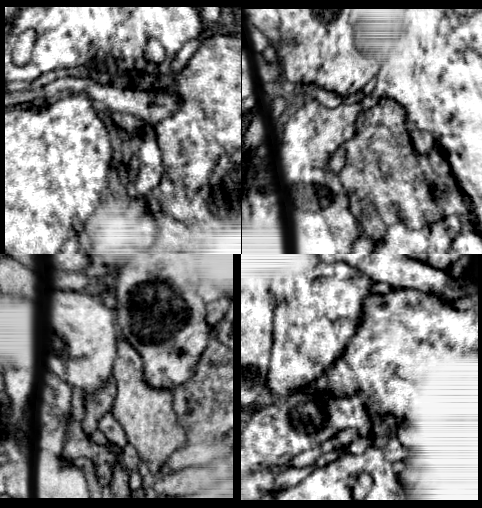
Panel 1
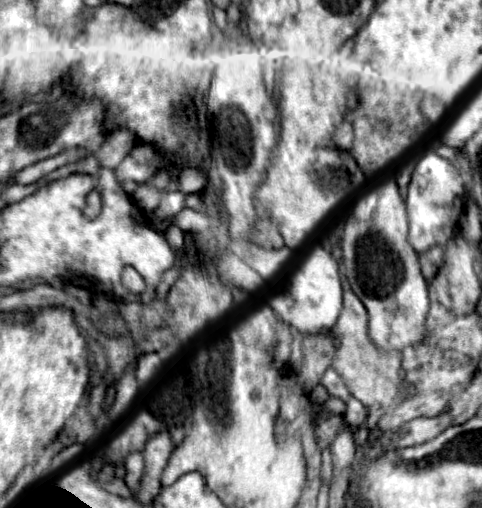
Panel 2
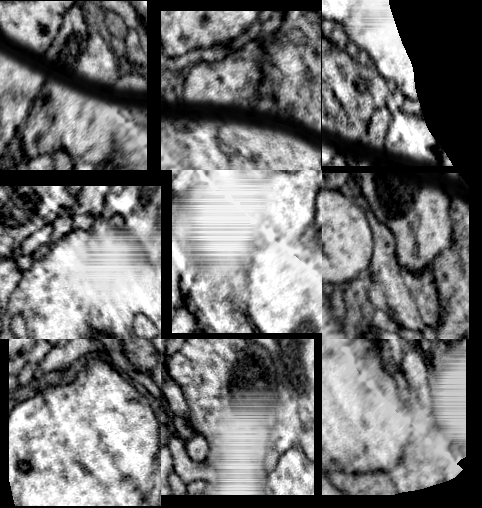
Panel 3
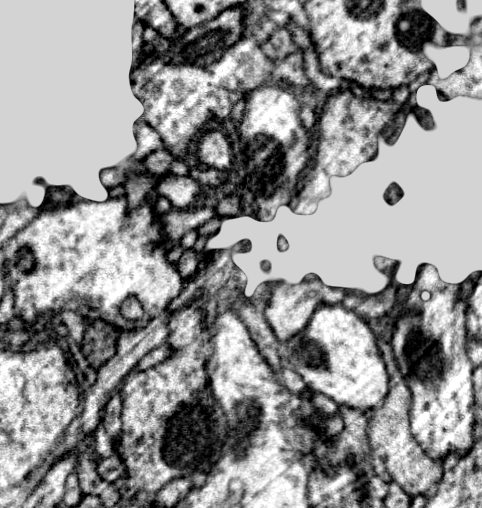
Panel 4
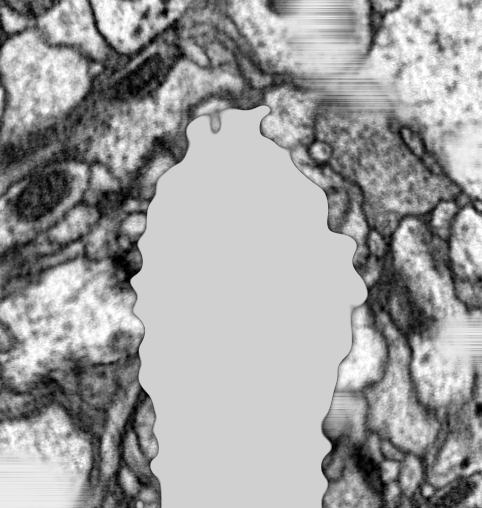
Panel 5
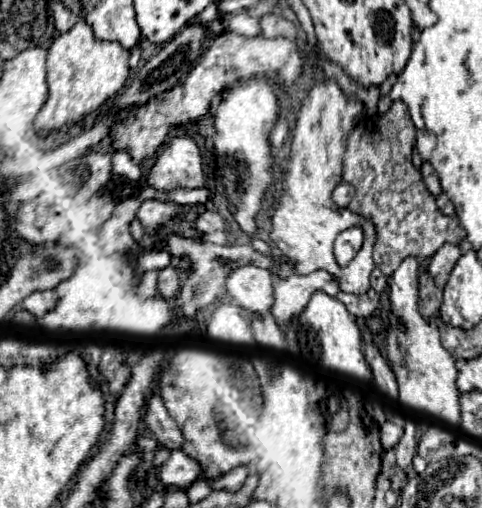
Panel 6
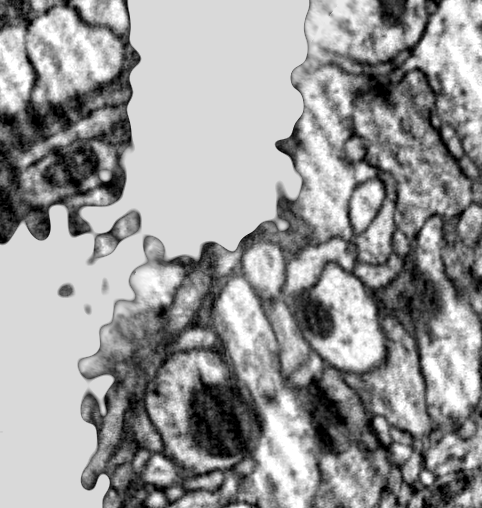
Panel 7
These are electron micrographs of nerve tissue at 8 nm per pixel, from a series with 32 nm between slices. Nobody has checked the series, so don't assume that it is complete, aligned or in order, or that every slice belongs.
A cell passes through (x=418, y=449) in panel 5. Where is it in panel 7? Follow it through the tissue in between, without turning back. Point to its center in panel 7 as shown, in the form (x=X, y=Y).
(x=397, y=390)

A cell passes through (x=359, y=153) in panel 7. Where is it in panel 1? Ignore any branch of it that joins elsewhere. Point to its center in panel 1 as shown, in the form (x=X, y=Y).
(x=337, y=161)

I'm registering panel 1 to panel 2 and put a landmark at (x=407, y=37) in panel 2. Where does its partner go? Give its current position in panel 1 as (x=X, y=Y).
(x=416, y=72)

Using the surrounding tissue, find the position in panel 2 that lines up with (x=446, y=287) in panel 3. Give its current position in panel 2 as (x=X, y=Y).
(x=410, y=378)

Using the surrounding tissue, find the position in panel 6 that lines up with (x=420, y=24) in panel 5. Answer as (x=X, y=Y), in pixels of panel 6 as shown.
(x=453, y=44)

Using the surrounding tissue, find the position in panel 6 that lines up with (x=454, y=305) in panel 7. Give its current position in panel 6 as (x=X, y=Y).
(x=427, y=343)

